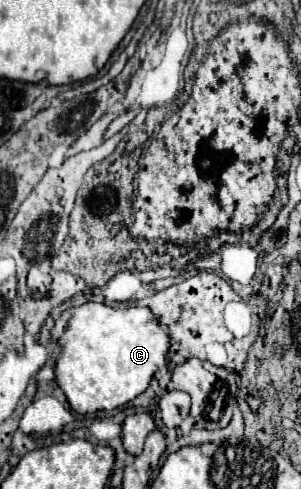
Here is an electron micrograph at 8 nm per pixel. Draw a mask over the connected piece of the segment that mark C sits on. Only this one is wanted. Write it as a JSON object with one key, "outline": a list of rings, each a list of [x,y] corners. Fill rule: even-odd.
{"outline":[[[85,303],[81,307],[71,309],[69,313],[71,317],[67,321],[65,333],[57,337],[55,335],[57,325],[55,325],[51,335],[63,345],[61,357],[55,363],[57,383],[63,389],[71,409],[78,414],[111,411],[123,407],[125,403],[133,401],[137,395],[147,391],[157,371],[167,371],[167,363],[169,363],[167,353],[171,347],[171,339],[149,307],[111,307],[105,303]]]}

